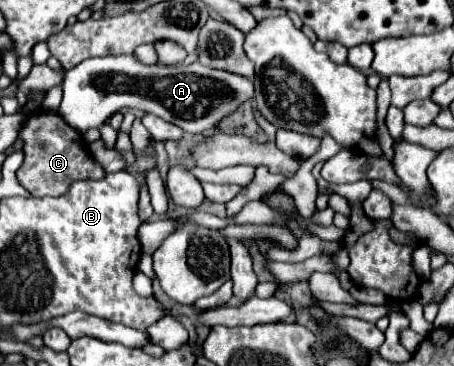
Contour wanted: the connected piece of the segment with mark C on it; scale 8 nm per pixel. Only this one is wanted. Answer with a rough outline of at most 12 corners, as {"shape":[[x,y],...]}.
{"shape":[[29,113],[17,181],[33,197],[101,179],[59,115]]}

